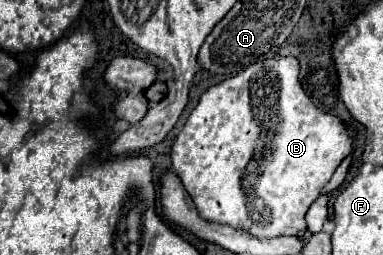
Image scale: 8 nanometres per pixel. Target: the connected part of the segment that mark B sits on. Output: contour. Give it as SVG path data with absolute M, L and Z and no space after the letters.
M275 56L275 58L263 58L251 66L247 66L243 72L211 86L209 90L203 92L203 96L199 98L199 104L195 106L195 110L191 112L189 120L185 122L183 130L177 134L173 148L171 148L171 162L173 162L173 170L179 174L185 190L189 192L189 196L193 198L201 218L217 222L217 224L227 224L233 228L241 228L251 232L253 236L261 236L261 238L277 238L277 236L289 236L289 234L299 234L303 230L307 230L307 220L305 214L309 210L309 206L313 204L313 200L321 194L323 186L331 180L333 172L337 170L337 166L341 164L341 160L353 150L351 146L351 138L347 134L345 124L337 118L331 116L327 112L323 112L321 108L317 108L311 100L311 96L303 90L301 82L299 82L299 60L295 56Z

